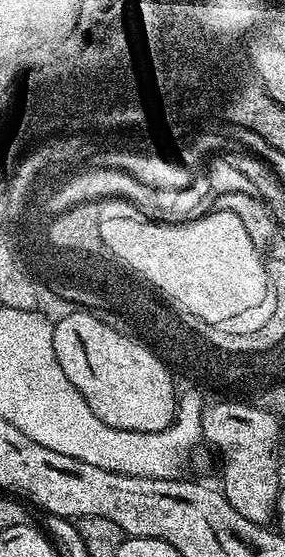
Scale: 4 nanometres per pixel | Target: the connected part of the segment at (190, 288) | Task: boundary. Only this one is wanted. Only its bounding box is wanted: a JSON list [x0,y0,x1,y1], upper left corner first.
[106,209,269,323]

